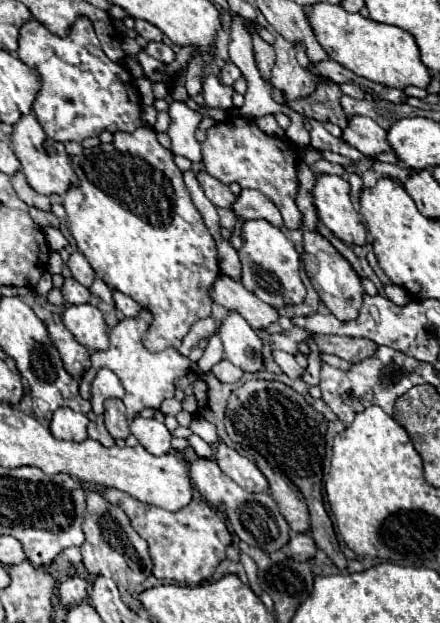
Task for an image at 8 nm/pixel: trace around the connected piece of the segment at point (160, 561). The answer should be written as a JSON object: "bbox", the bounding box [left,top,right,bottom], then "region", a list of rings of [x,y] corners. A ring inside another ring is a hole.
{"bbox":[104,489,232,585],"region":[[[106,489],[104,497],[120,507],[132,521],[132,527],[140,537],[148,541],[150,555],[154,561],[154,577],[158,579],[174,579],[186,585],[200,585],[208,581],[216,569],[216,565],[226,559],[226,547],[232,543],[232,535],[226,529],[220,513],[210,507],[204,499],[194,497],[190,505],[180,511],[166,511],[148,503],[140,503],[118,489]]]}

